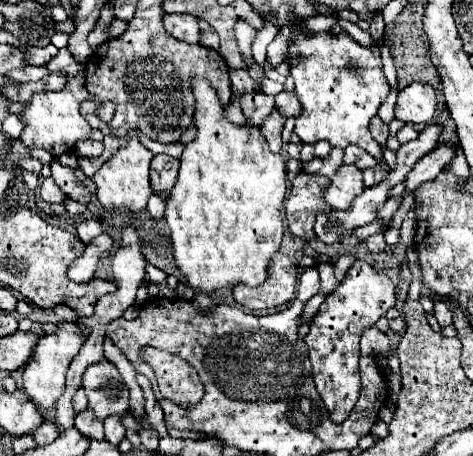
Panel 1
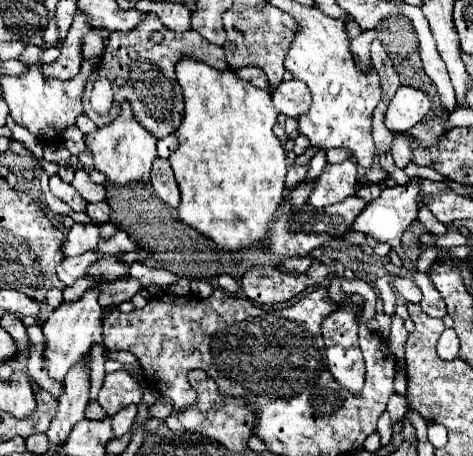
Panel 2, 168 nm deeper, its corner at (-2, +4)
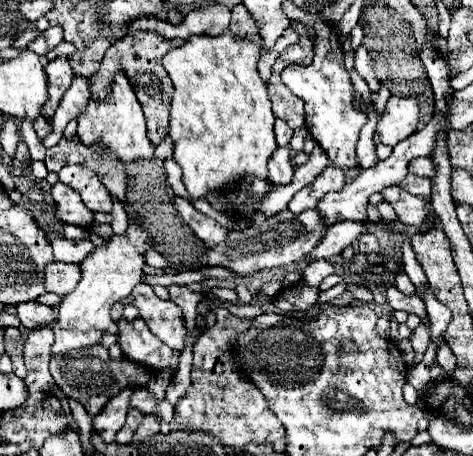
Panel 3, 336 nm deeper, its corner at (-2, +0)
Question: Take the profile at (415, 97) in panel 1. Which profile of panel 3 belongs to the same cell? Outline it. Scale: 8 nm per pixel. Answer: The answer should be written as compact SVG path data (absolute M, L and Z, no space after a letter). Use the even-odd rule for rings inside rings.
M391 96L375 130L375 142L395 146L417 130L419 104L413 98Z

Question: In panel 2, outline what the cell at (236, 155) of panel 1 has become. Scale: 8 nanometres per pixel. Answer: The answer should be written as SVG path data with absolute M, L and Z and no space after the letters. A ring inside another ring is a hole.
M183 56L175 64L175 76L185 100L183 120L175 132L179 146L169 156L175 180L181 190L181 206L177 208L179 218L183 224L203 232L207 238L217 242L221 252L237 258L247 252L247 246L265 238L283 196L287 152L283 150L279 138L273 134L273 124L279 112L275 110L269 92L237 78L231 66L217 70L205 62Z

